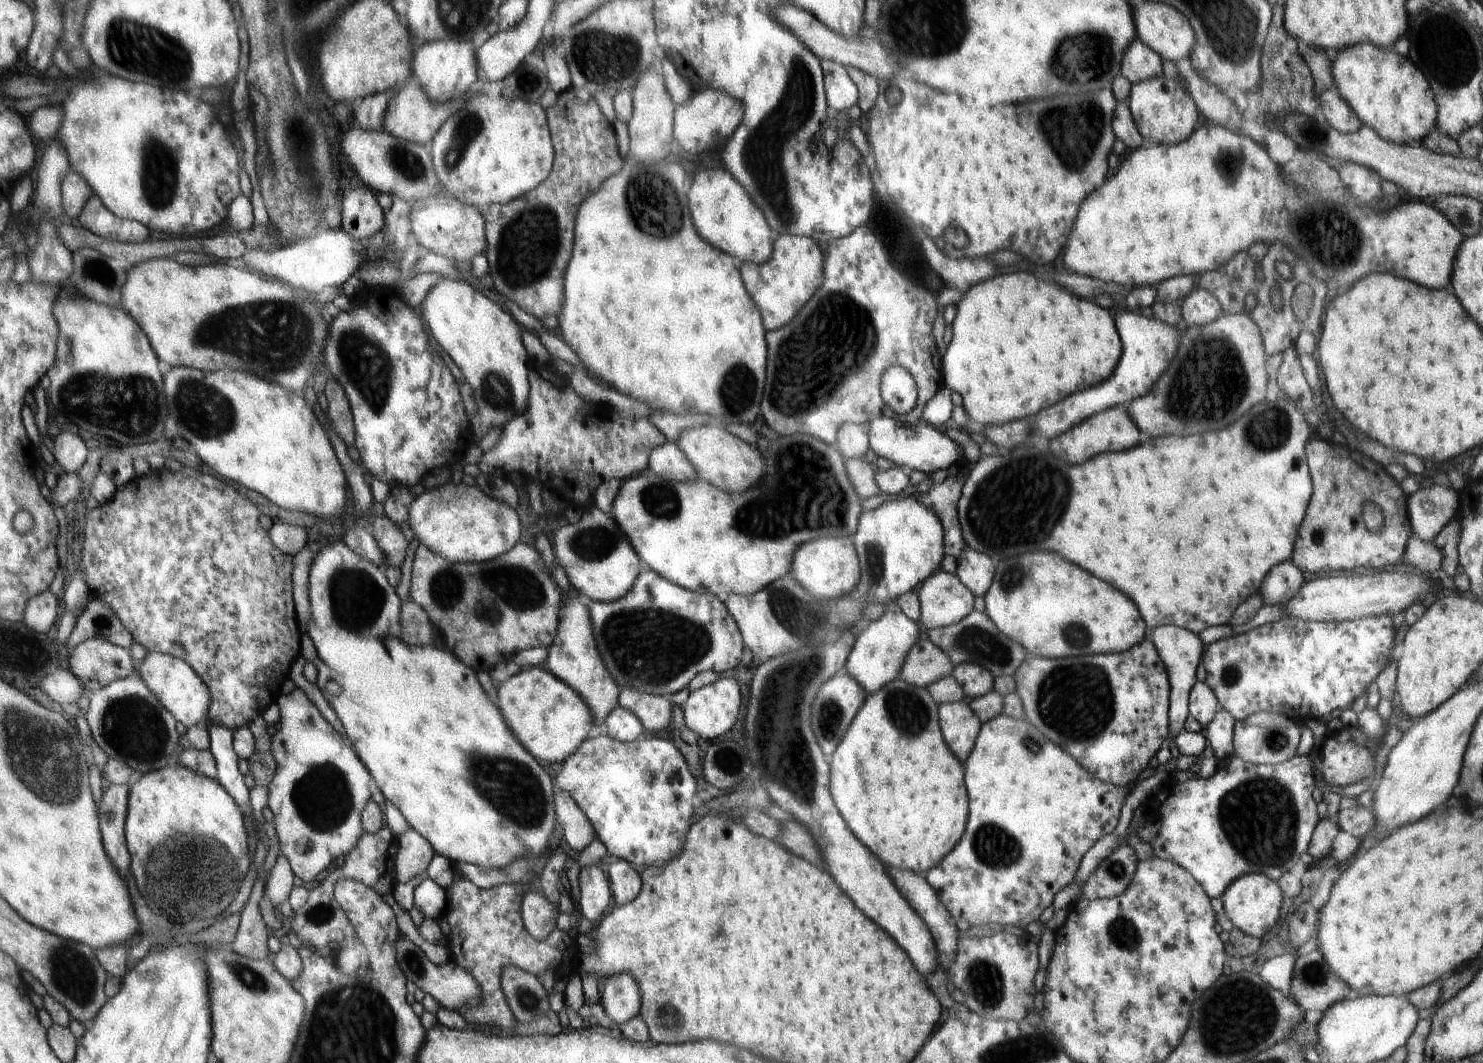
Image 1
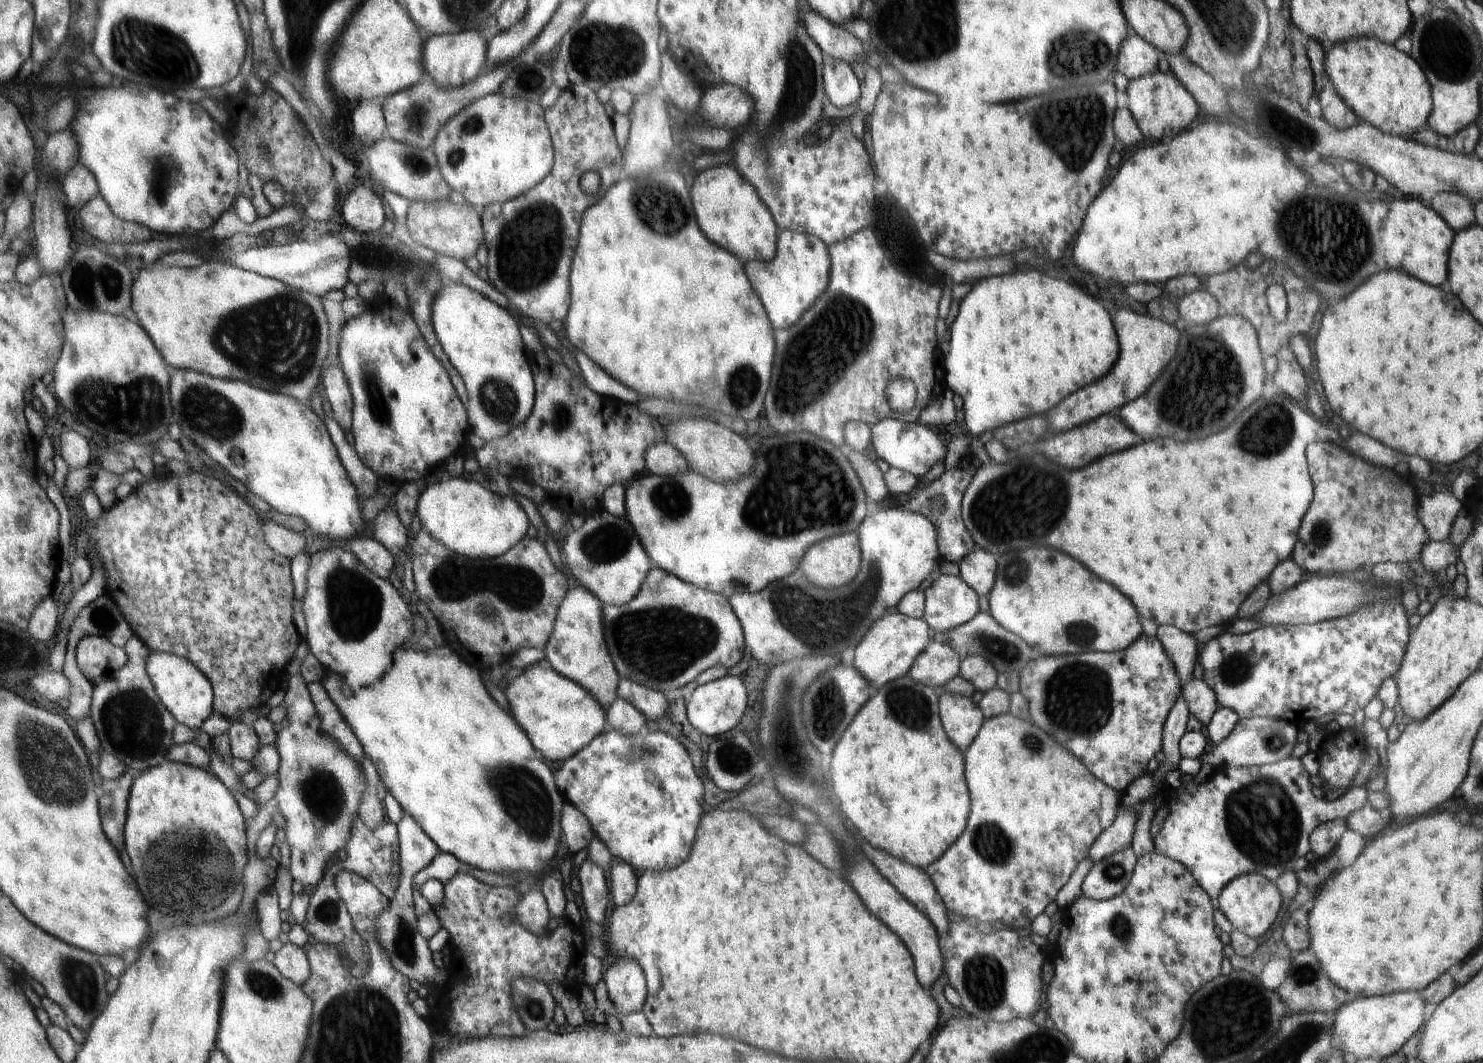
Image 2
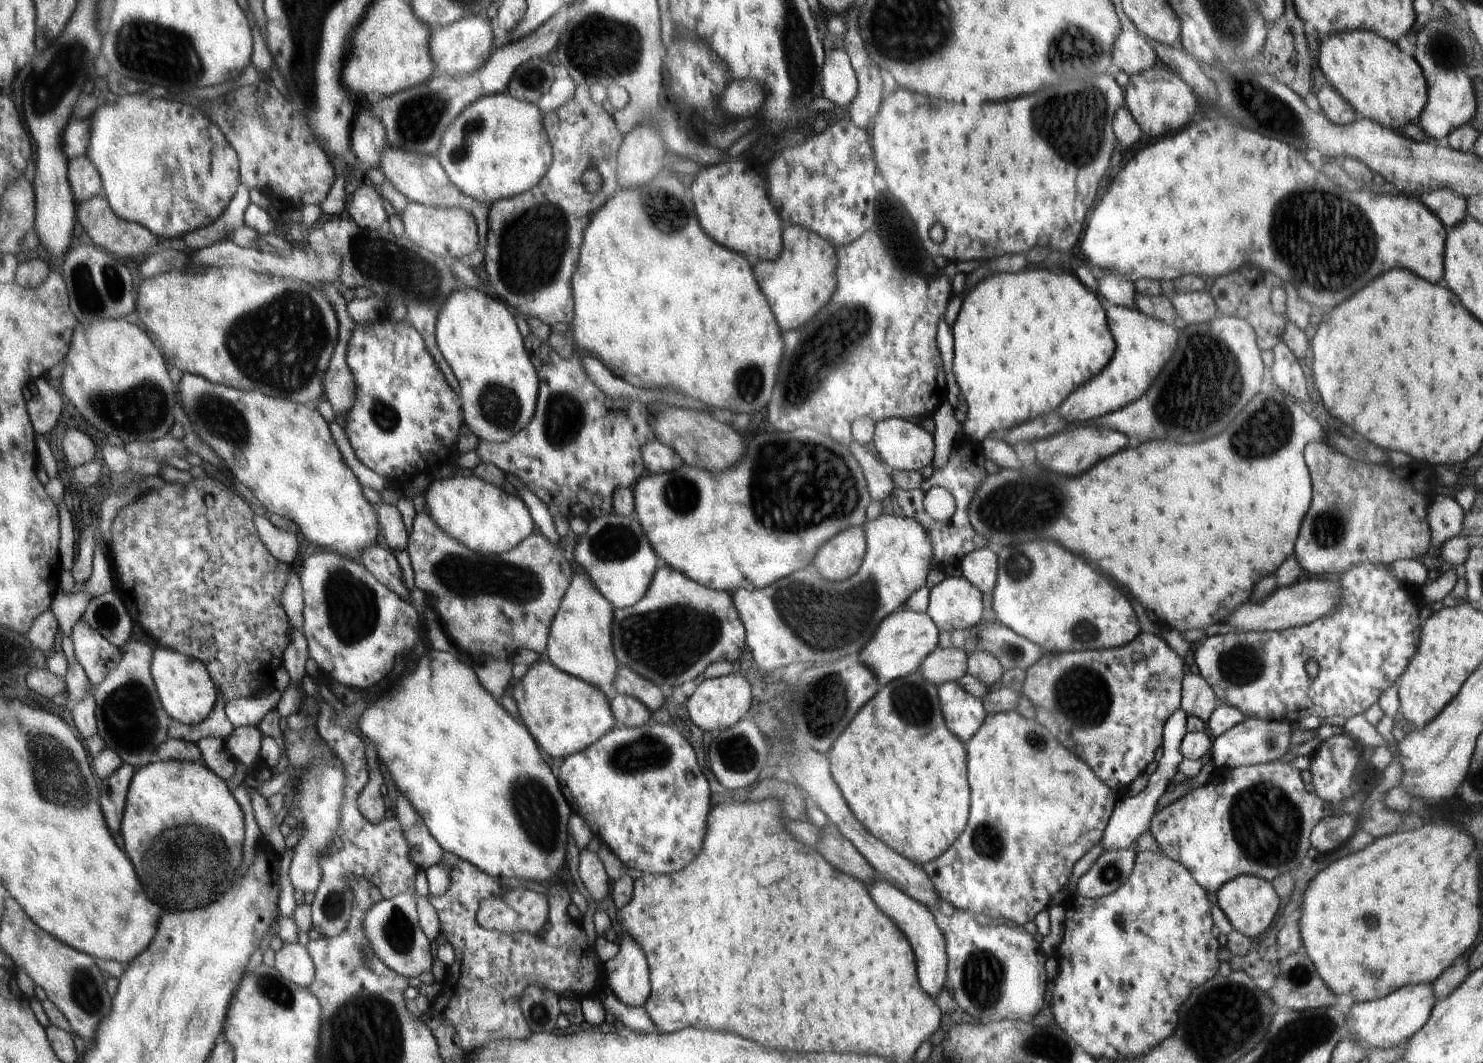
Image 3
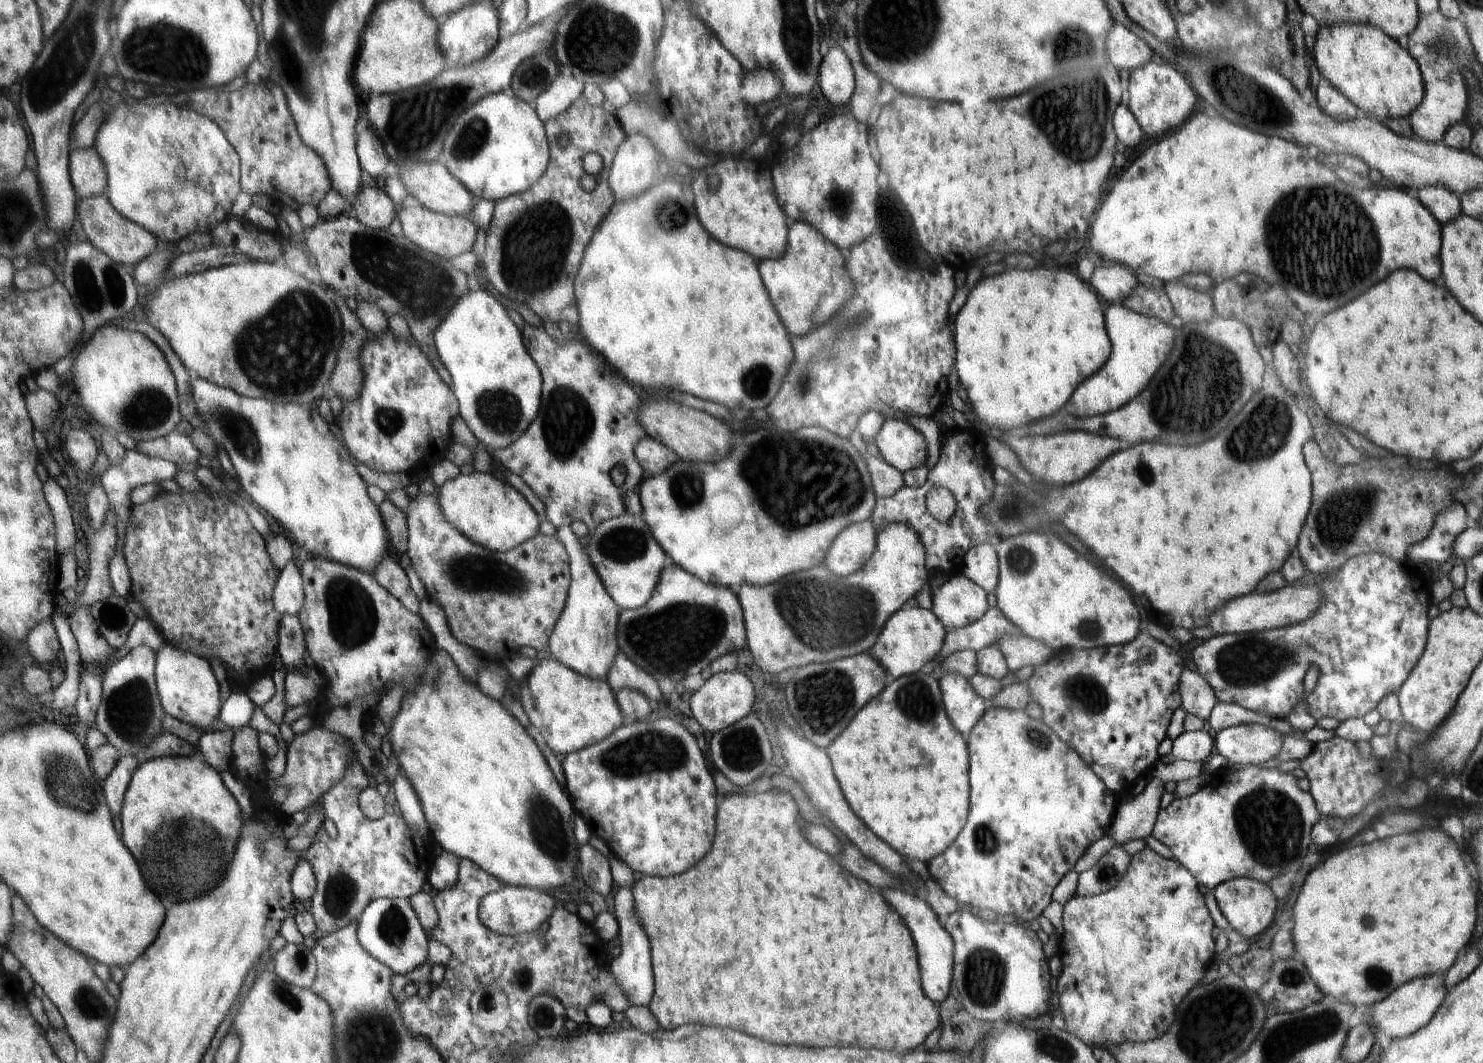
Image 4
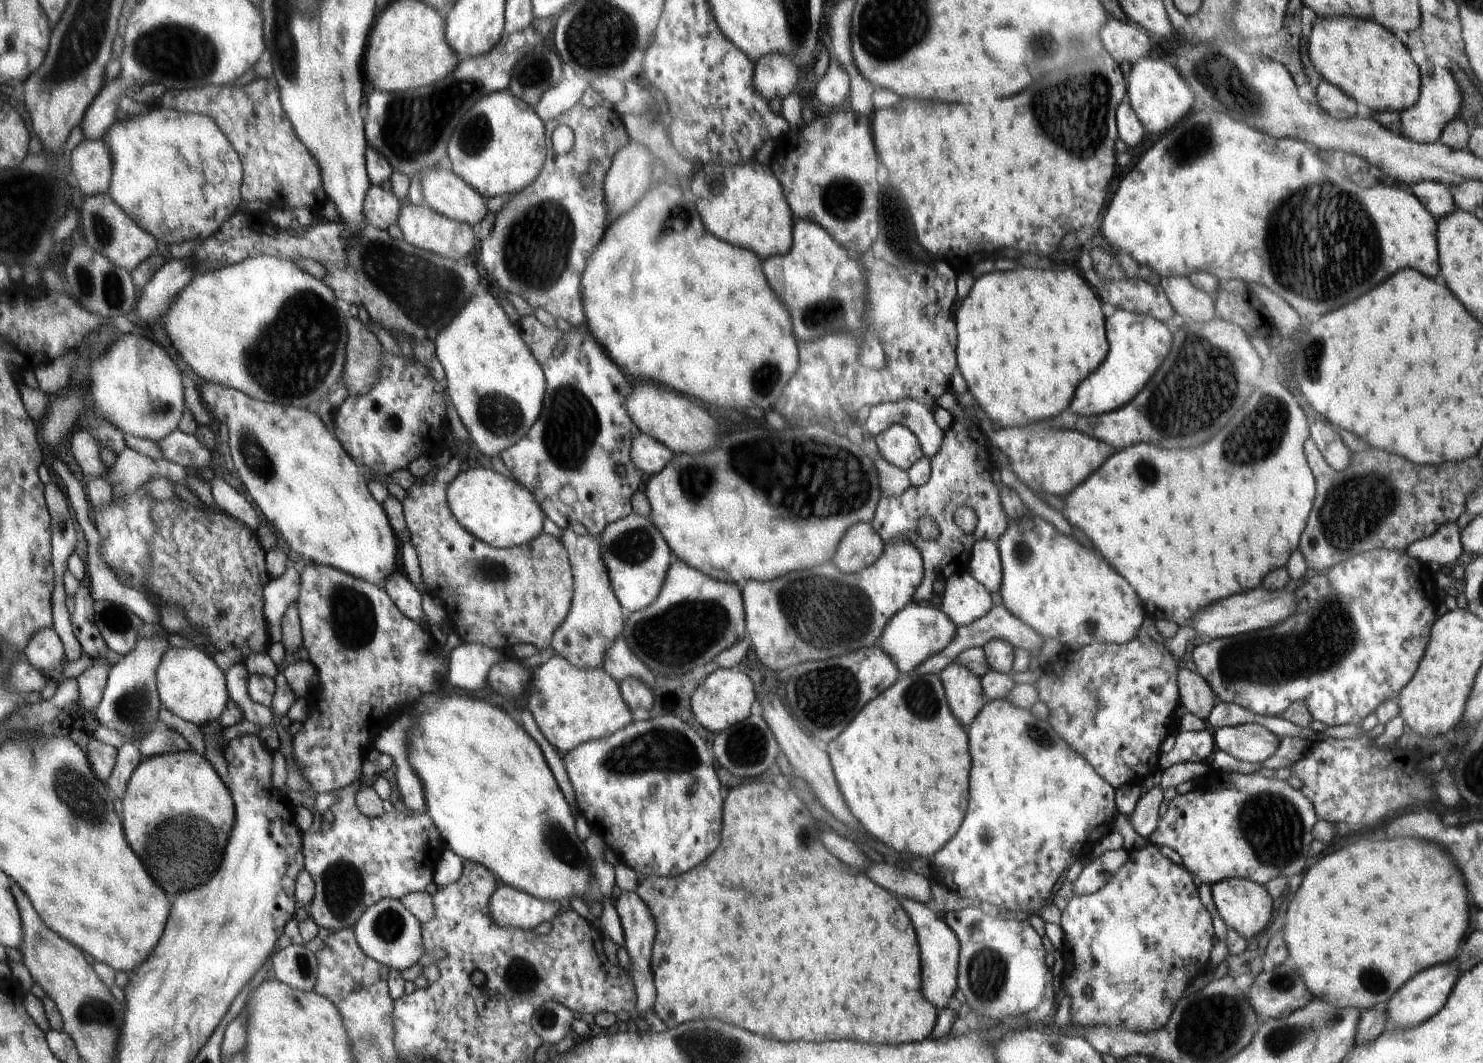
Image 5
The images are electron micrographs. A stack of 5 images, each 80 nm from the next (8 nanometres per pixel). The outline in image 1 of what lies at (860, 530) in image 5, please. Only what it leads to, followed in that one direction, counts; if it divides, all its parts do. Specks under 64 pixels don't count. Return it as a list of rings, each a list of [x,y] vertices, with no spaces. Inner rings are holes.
[[[848,536],[819,537],[798,547],[791,560],[788,572],[811,596],[820,599],[836,599],[855,591],[862,579],[862,566],[859,564],[855,542]]]

